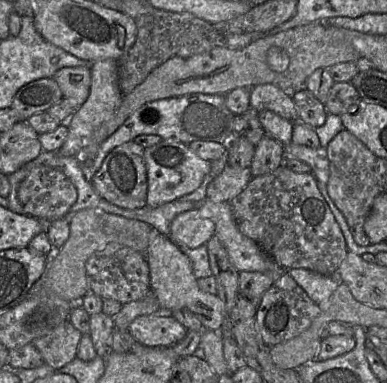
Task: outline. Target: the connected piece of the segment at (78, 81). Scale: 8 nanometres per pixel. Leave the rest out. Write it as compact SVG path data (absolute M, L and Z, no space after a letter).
M63 67L52 77L58 84L63 98L80 107L88 98L91 86L90 69L87 67Z

